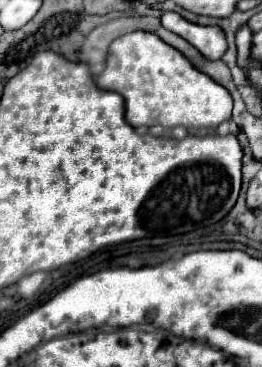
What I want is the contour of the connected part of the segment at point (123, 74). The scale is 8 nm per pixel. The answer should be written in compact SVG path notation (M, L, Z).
M130 33L114 41L110 47L104 73L98 77L98 87L116 91L124 97L126 121L132 127L194 127L216 129L220 123L232 119L232 97L214 79L194 69L190 61L174 47L162 43L158 35Z

